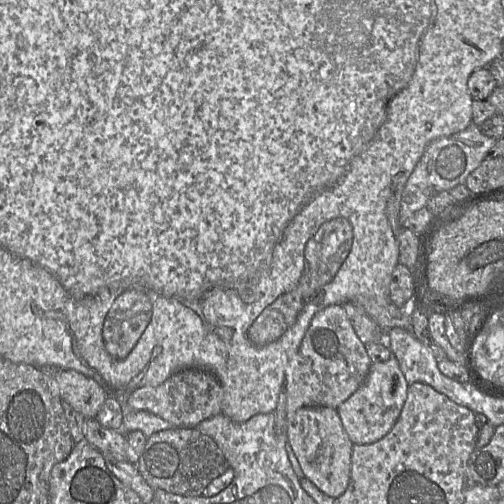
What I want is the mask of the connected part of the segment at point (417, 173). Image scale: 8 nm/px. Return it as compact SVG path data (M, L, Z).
M473 122L461 132L437 138L425 148L423 155L409 176L400 201L400 224L405 222L415 211L426 207L427 201L441 191L464 184L468 175L487 157L490 148L497 139L486 136Z

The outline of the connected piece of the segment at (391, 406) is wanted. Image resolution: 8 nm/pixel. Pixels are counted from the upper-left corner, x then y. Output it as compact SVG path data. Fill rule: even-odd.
M393 354L385 362L371 363L361 386L337 408L343 428L353 445L373 444L388 434L402 411L408 387Z

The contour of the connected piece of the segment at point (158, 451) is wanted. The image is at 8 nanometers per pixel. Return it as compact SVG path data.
M172 428L147 438L136 468L153 489L198 497L214 479L226 472L229 463L216 442L197 428Z

